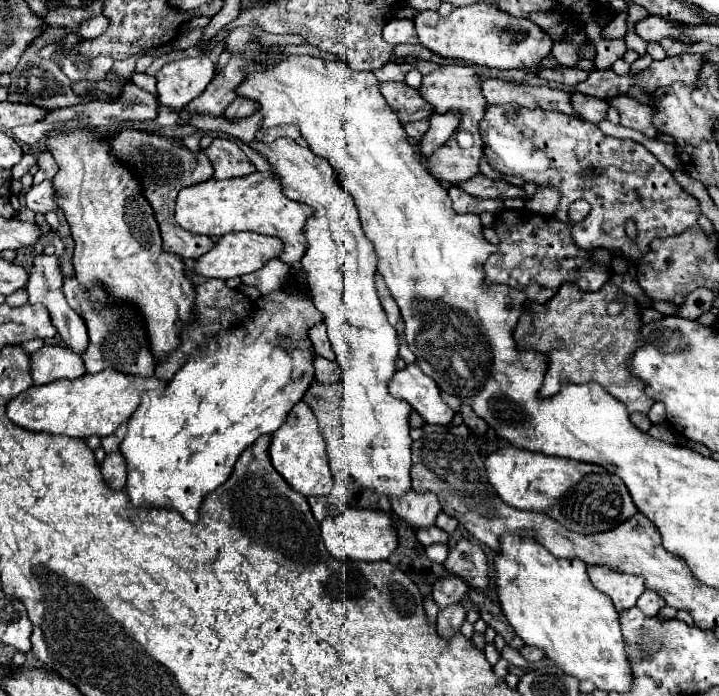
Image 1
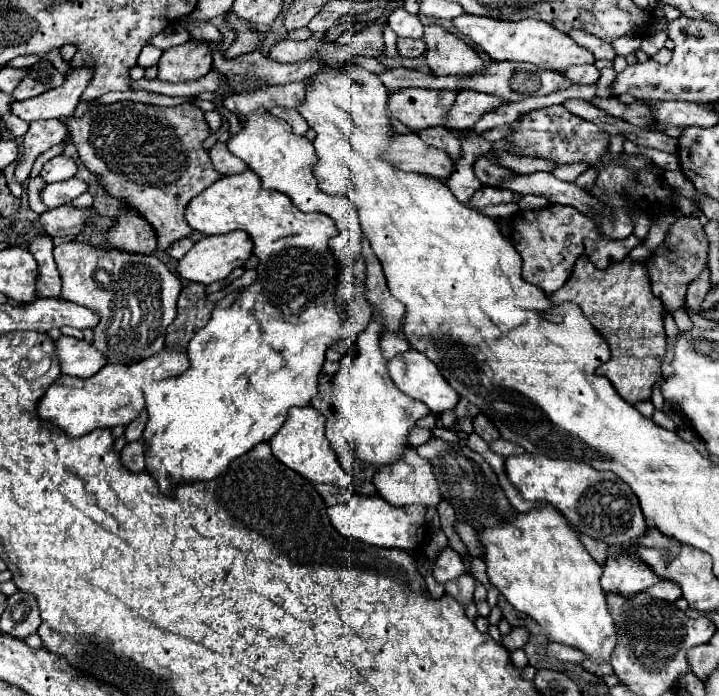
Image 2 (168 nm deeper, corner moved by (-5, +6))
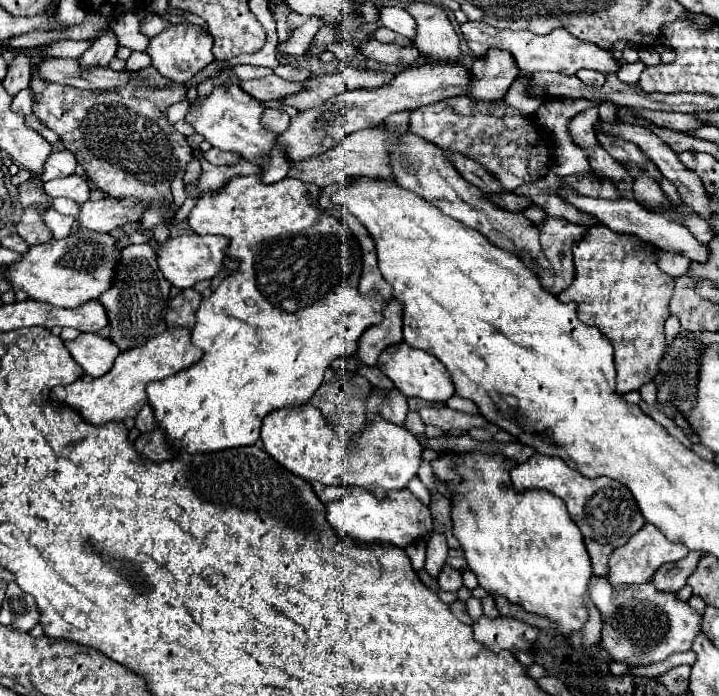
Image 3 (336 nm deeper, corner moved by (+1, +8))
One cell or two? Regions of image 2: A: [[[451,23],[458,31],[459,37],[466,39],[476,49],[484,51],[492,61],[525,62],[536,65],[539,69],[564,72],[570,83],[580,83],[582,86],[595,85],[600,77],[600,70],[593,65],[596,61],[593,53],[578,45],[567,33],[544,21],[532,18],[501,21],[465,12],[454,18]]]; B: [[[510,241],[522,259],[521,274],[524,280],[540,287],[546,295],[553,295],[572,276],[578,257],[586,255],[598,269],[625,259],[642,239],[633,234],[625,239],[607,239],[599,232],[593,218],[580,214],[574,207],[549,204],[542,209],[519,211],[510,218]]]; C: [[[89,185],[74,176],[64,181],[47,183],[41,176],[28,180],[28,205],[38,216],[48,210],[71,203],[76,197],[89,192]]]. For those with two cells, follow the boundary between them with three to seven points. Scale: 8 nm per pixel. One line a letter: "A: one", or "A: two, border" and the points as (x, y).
A: two, border (592, 64), (572, 65), (563, 71)
B: one
C: two, border (47, 183), (40, 194), (40, 198), (49, 209)

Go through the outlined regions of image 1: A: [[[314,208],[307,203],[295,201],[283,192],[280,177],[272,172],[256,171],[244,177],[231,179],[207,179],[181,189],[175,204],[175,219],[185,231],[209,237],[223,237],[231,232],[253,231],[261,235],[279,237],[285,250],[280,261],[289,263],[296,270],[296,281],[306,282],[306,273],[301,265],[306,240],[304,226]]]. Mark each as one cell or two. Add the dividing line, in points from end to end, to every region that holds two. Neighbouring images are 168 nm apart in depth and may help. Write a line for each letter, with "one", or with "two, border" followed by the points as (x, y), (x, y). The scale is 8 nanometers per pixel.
A: one

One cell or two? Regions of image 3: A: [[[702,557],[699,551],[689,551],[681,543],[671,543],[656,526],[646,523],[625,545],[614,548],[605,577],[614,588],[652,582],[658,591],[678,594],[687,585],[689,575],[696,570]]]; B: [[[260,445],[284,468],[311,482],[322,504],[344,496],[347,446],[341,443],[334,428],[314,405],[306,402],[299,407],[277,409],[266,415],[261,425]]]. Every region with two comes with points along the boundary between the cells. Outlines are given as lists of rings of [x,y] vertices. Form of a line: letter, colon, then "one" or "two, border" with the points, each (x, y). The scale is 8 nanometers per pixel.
A: two, border (689, 551), (679, 560), (664, 563), (651, 576), (651, 581)
B: two, border (311, 482), (319, 481), (327, 485), (340, 484), (343, 486)

